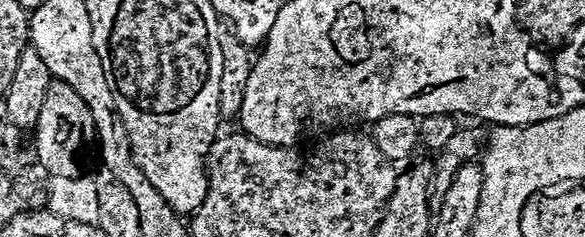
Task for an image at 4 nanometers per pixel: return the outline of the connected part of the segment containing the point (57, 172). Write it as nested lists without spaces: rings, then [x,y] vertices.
[[[51,79],[48,94],[44,94],[44,106],[40,106],[40,118],[36,129],[36,147],[40,158],[54,176],[77,177],[78,155],[85,144],[95,143],[94,119],[80,94],[72,90],[63,80]]]

